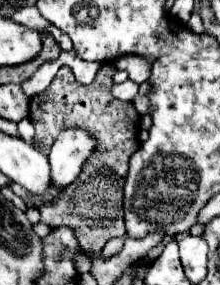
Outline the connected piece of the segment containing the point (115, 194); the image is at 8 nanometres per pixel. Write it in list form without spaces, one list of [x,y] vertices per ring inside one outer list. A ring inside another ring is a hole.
[[[103,64],[103,70],[99,70],[99,74],[95,76],[95,80],[89,84],[89,86],[83,86],[79,84],[73,76],[57,76],[51,86],[43,92],[43,94],[37,94],[35,98],[31,98],[31,122],[35,124],[35,142],[41,146],[41,150],[47,154],[51,144],[55,142],[57,134],[61,130],[67,130],[67,128],[85,128],[89,130],[91,134],[97,136],[97,150],[89,162],[85,164],[83,172],[79,174],[79,178],[69,184],[61,196],[61,200],[57,204],[51,204],[51,206],[43,206],[39,212],[41,212],[41,222],[49,224],[51,228],[57,228],[57,226],[67,226],[75,232],[77,236],[77,242],[81,246],[81,250],[85,252],[93,252],[95,254],[95,246],[105,246],[105,242],[113,236],[125,236],[125,224],[123,224],[123,184],[125,184],[125,176],[127,176],[127,166],[129,166],[129,158],[131,154],[137,150],[139,146],[139,140],[137,140],[137,134],[139,134],[139,114],[135,112],[133,104],[131,102],[121,102],[121,100],[115,100],[111,96],[111,86],[113,86],[113,76],[115,68],[111,64]]]

